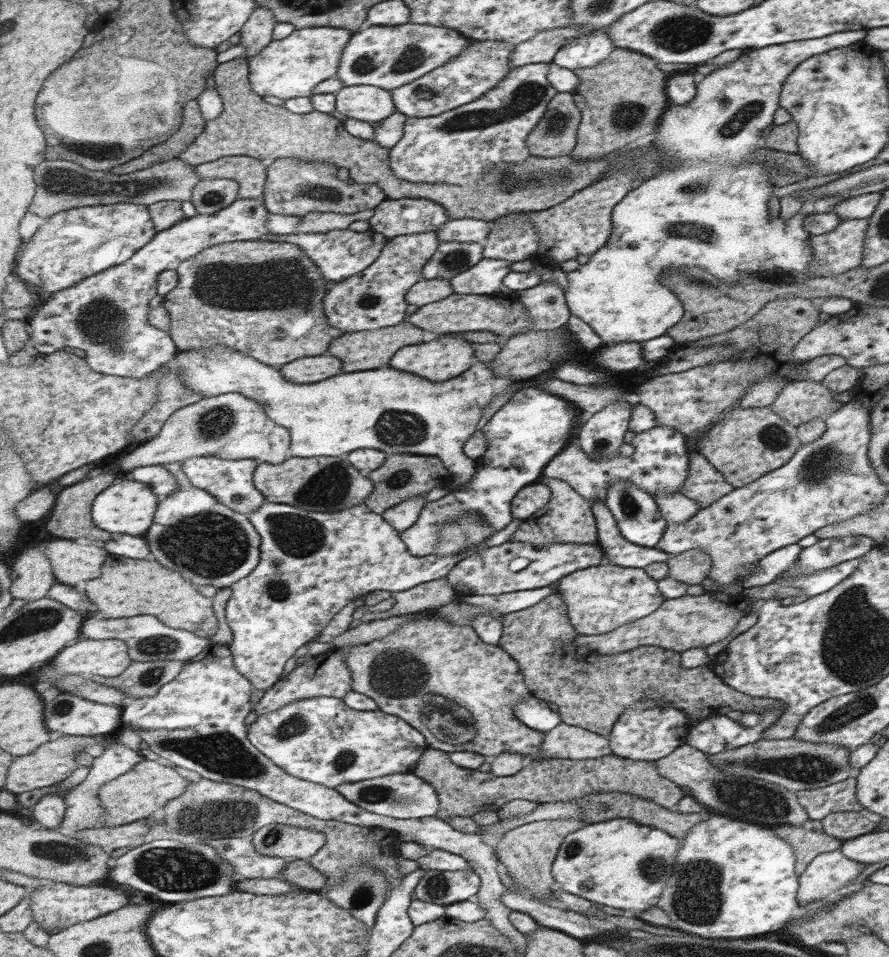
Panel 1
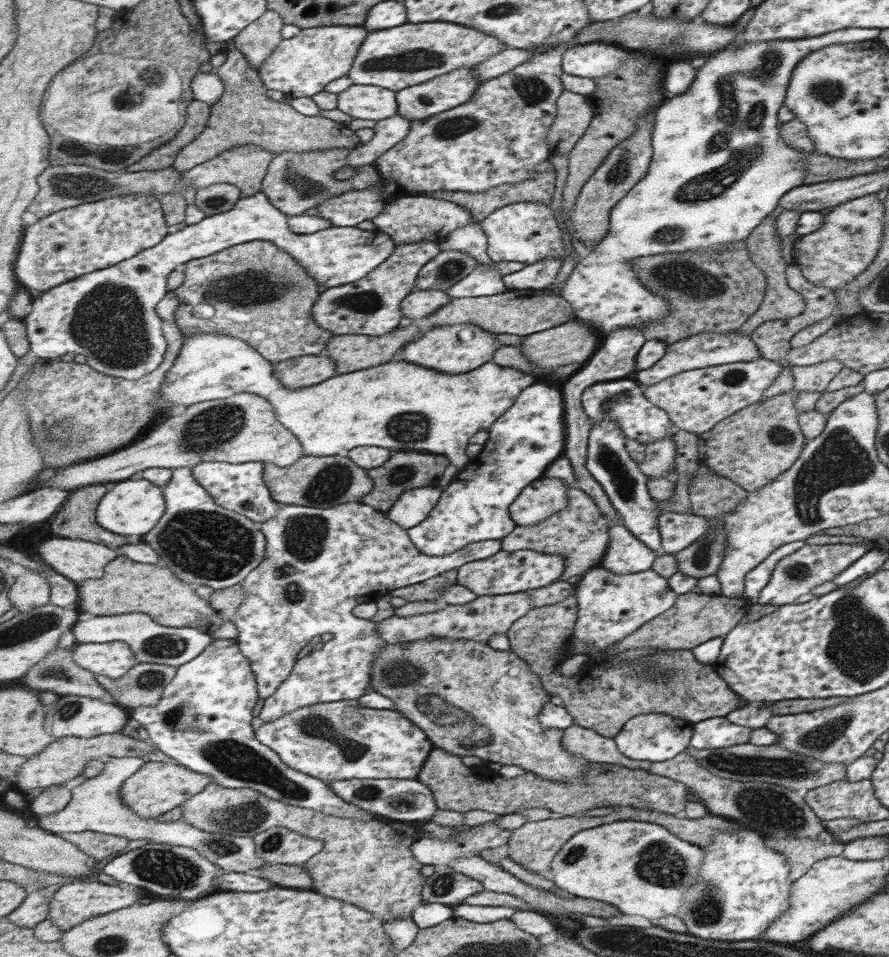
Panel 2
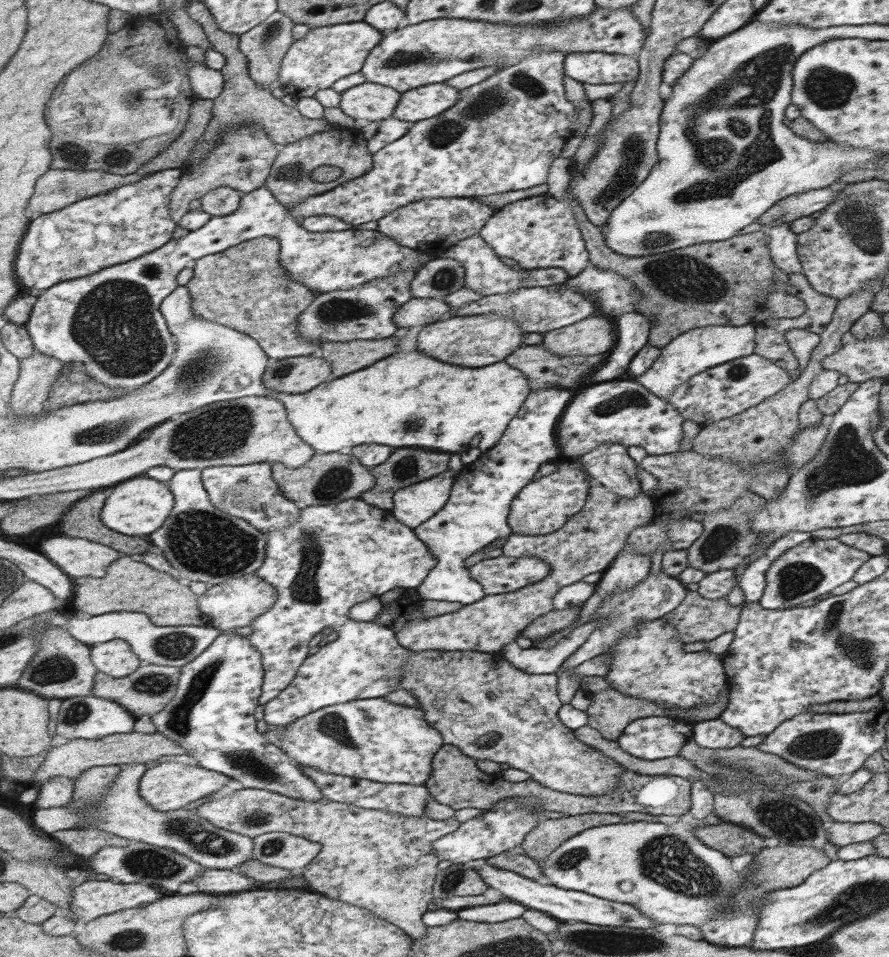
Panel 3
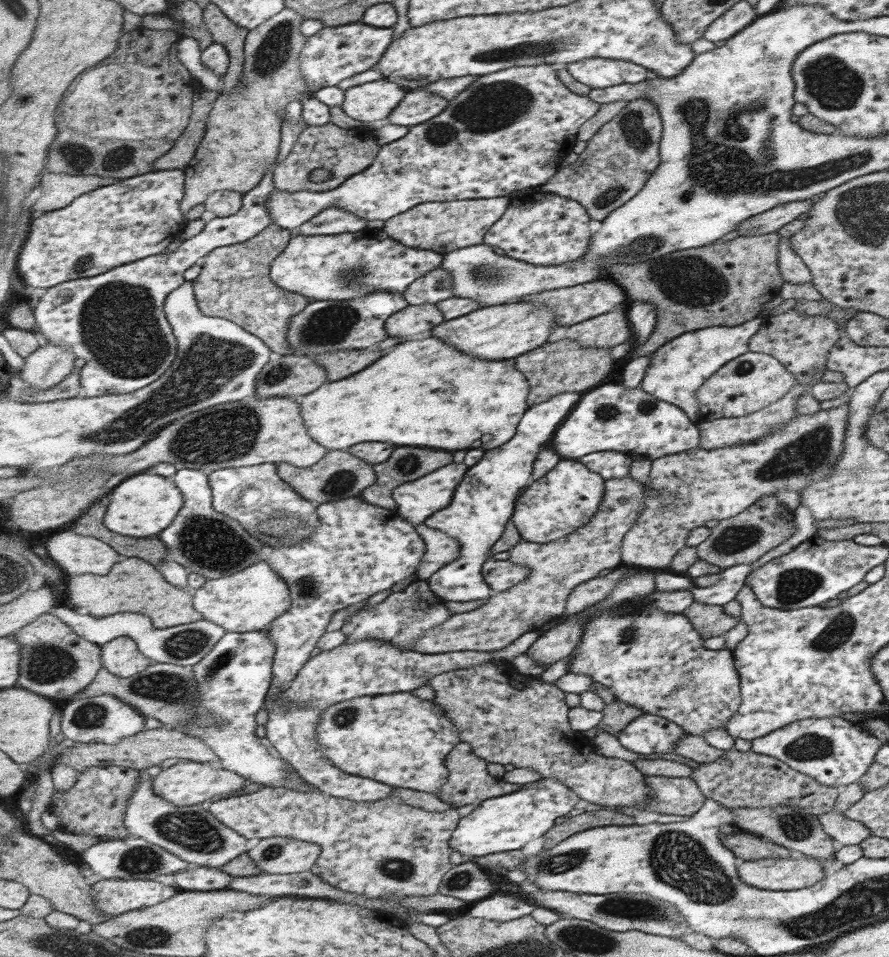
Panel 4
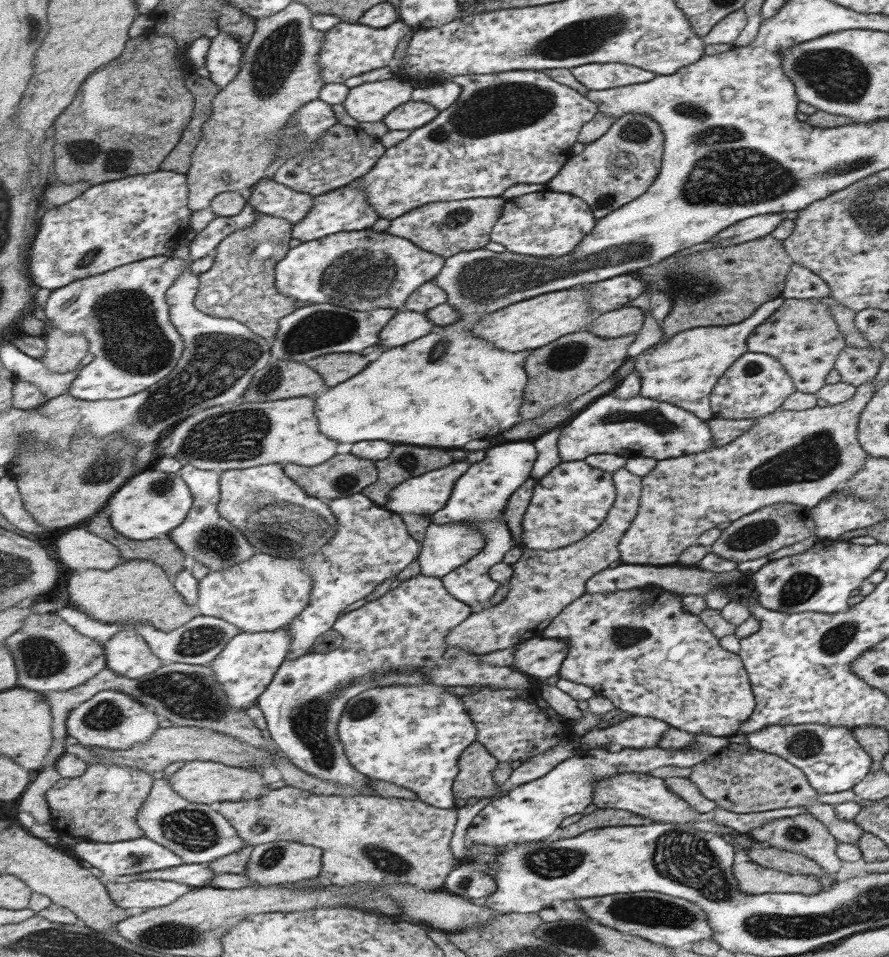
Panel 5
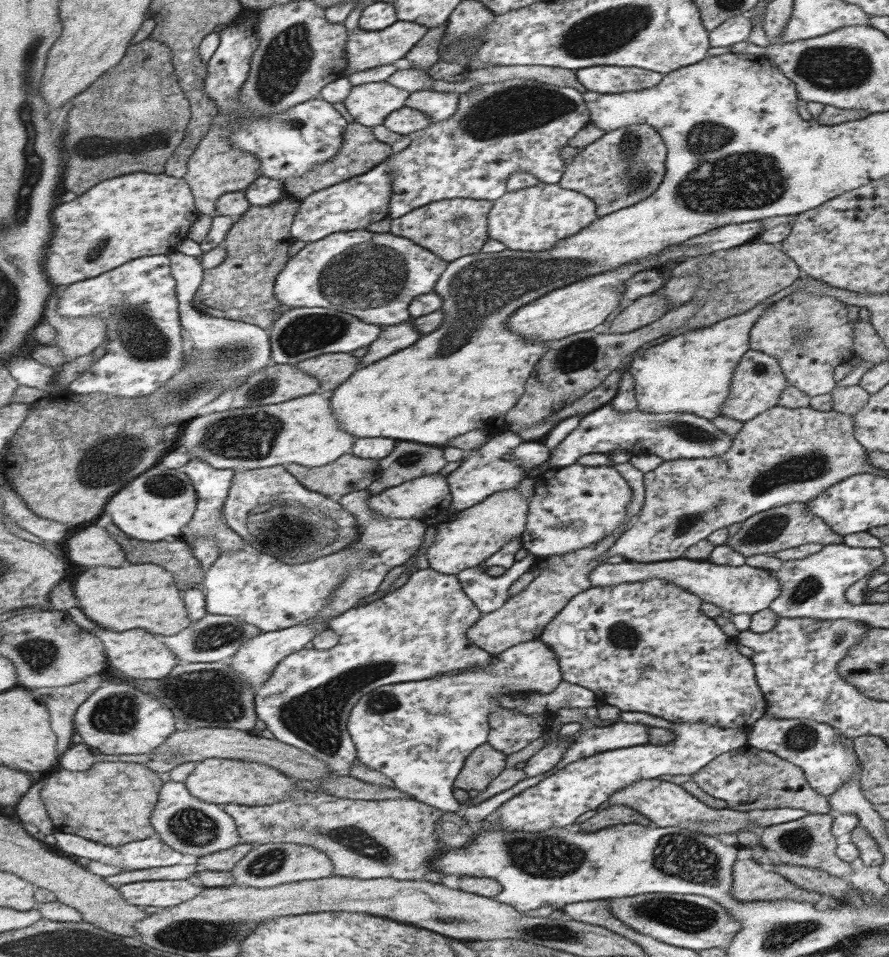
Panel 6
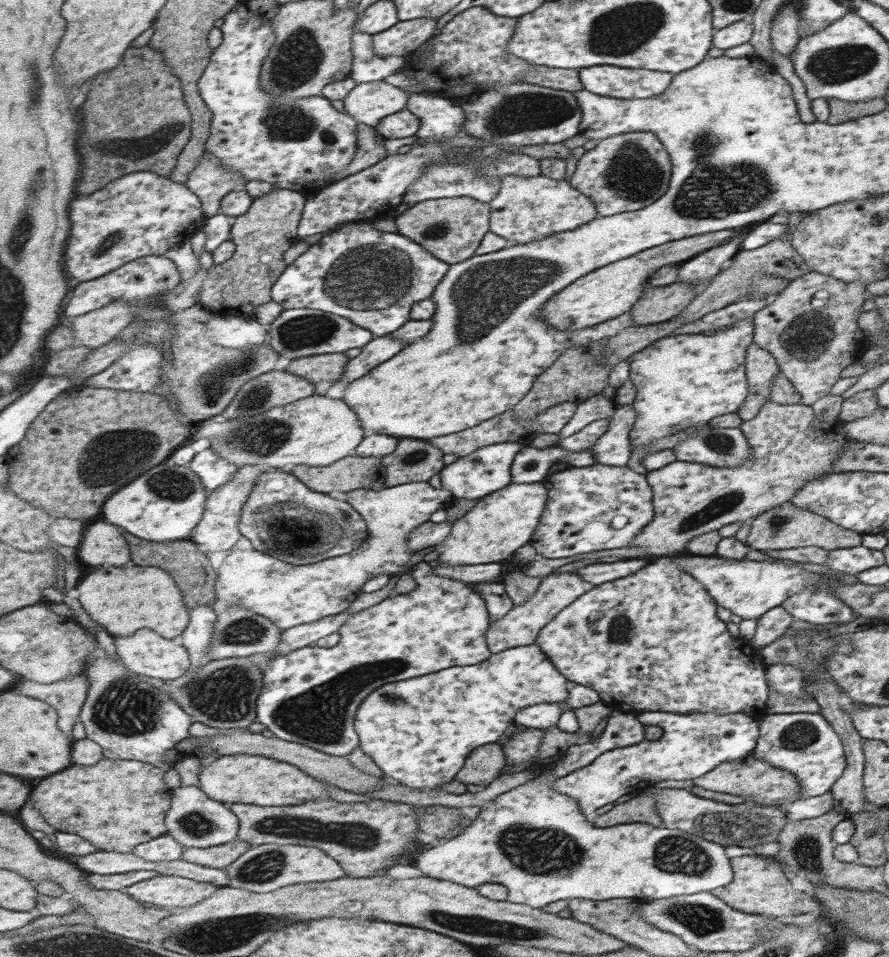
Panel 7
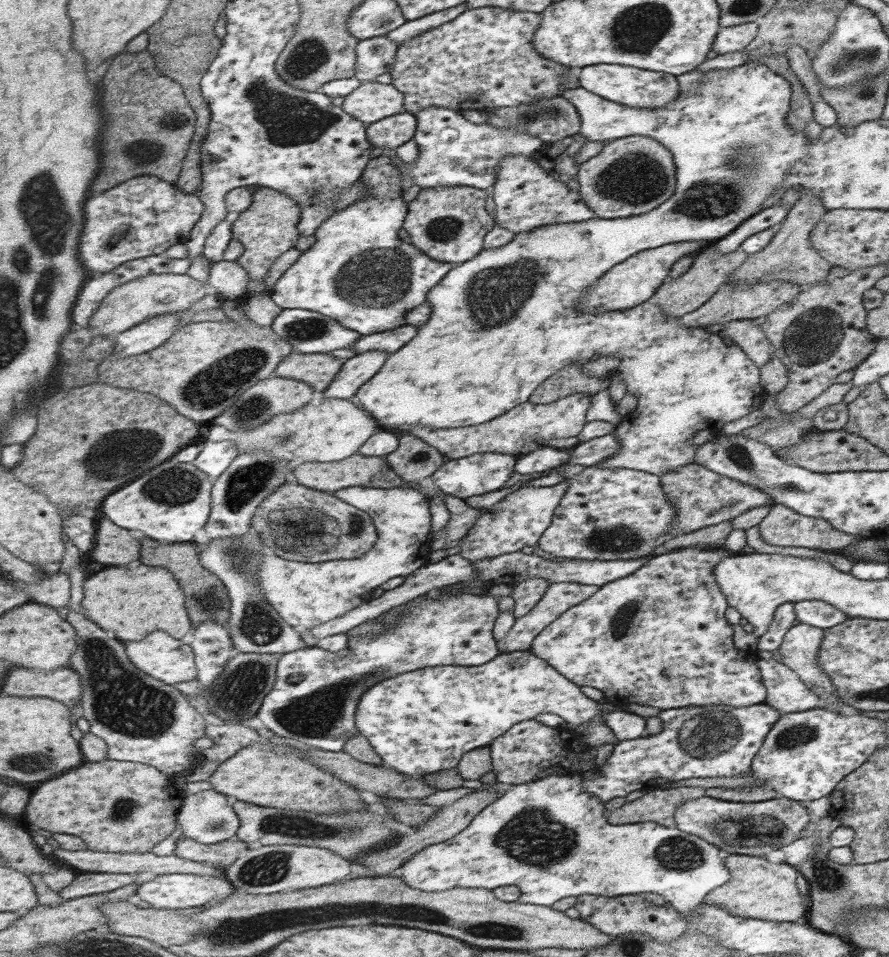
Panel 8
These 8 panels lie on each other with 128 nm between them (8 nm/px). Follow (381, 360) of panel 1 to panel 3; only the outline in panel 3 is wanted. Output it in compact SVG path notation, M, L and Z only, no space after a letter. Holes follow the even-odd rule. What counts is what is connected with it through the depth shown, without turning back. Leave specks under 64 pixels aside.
M391 335L374 341L355 339L349 342L324 342L322 348L323 356L333 363L335 376L345 376L394 354L397 339Z

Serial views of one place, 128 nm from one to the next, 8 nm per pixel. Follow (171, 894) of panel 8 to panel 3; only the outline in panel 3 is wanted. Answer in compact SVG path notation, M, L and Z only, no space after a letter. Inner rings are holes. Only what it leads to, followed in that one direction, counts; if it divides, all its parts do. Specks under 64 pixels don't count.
M111 878L100 881L88 880L75 887L75 893L73 893L73 899L71 899L71 911L78 916L79 922L87 923L106 914L150 905L165 896L166 893L161 888L157 888L157 886L119 883Z

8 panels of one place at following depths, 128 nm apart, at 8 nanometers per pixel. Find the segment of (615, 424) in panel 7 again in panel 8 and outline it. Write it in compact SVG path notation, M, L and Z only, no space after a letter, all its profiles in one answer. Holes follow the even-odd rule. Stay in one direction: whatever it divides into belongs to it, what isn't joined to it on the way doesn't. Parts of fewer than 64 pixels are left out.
M611 427L602 436L589 441L579 443L579 446L573 447L570 451L569 460L563 464L581 464L581 466L593 466L611 458L613 452L617 452L619 441L613 435L614 429Z

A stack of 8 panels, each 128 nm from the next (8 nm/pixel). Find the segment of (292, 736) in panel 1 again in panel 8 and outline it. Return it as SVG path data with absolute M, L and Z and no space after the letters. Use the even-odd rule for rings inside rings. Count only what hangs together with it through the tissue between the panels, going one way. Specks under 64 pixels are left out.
M516 650L498 653L497 657L479 666L429 666L385 678L362 695L354 713L354 724L358 734L365 736L369 746L381 758L382 768L391 768L419 780L423 774L455 769L465 752L487 747L511 726L532 720L541 713L557 715L564 720L564 728L576 731L595 713L615 710L618 709L611 702L599 704L585 698L579 686L559 674L531 650Z

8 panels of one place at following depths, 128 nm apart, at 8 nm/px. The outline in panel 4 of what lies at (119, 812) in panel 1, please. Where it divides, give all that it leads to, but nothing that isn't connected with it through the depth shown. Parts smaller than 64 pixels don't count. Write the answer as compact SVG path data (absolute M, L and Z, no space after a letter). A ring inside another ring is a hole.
M180 761L167 769L161 770L154 776L155 794L159 794L163 800L173 802L175 806L198 805L213 796L227 798L233 796L233 792L241 790L250 781L243 778L237 772L221 768L211 768L207 764L199 761Z

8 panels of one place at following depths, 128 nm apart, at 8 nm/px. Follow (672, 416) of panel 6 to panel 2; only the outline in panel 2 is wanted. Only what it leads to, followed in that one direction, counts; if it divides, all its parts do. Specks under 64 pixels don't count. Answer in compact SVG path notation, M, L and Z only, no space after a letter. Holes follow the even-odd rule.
M613 379L593 383L581 391L579 398L581 410L592 423L603 418L611 419L611 422L617 423L623 436L636 440L642 446L645 443L653 443L663 437L665 433L671 433L674 430L667 412L649 402L646 395L643 394L642 385L630 379Z

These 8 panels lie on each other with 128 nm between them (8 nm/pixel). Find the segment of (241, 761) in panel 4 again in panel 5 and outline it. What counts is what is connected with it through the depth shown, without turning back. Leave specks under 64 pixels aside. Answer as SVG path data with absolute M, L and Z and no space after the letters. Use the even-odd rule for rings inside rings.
M287 628L267 633L247 633L235 636L223 652L209 666L215 672L217 682L221 684L228 703L235 708L249 710L258 704L259 698L274 681L275 675L291 650L293 635Z

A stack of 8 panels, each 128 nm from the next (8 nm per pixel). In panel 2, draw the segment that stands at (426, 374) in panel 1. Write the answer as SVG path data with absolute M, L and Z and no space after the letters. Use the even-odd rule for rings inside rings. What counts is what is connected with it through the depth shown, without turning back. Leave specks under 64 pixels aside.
M451 324L451 326L435 326L428 328L422 334L407 345L403 345L401 360L409 364L419 364L423 368L435 370L435 372L445 372L445 374L459 374L459 372L469 372L477 369L483 363L491 360L495 350L501 347L501 343L496 338L497 334L481 330L479 326L473 324Z

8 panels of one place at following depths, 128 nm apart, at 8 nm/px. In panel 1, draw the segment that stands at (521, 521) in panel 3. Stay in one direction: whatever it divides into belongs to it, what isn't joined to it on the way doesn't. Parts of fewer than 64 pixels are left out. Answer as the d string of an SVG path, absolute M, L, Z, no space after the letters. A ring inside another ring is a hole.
M538 482L531 483L515 493L514 500L511 500L510 510L513 518L521 520L534 518L539 509L547 505L550 500L551 490Z

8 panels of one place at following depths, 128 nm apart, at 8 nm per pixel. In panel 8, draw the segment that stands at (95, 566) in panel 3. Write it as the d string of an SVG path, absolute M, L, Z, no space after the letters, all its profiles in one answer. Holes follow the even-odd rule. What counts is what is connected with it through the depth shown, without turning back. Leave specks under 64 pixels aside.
M105 518L101 526L97 526L96 538L95 547L91 550L95 562L123 566L123 564L139 560L141 542L133 538L129 530L115 526L115 522Z

